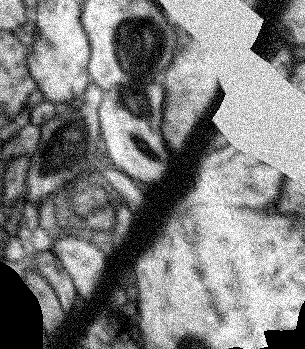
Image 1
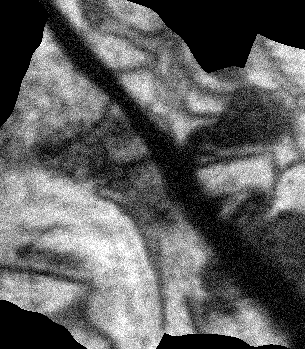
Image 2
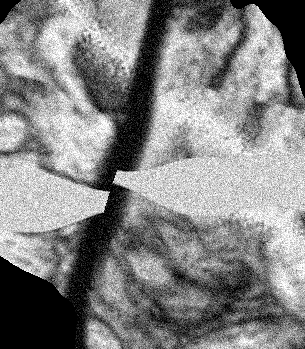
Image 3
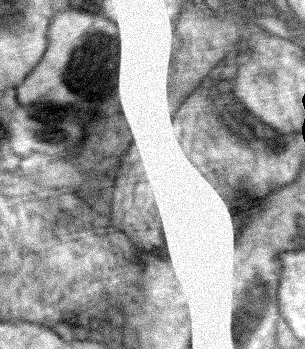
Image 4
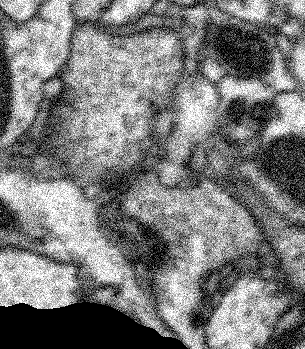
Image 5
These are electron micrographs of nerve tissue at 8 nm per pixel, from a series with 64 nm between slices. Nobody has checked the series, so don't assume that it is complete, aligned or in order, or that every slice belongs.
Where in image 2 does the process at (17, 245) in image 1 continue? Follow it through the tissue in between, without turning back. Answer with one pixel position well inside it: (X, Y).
(165, 60)

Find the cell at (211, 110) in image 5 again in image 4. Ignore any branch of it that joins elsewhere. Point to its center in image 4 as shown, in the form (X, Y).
(46, 172)

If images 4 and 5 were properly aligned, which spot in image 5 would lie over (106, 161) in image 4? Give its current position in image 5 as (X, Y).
(202, 156)

